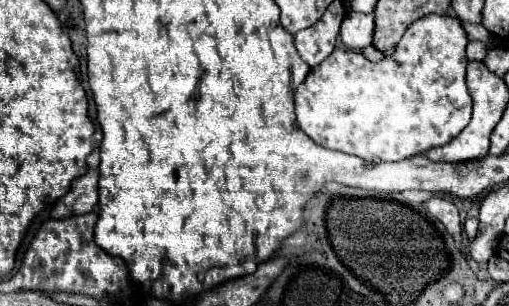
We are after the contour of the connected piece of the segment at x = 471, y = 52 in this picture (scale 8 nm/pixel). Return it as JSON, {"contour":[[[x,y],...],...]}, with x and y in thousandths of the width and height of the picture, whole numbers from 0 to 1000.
{"contour":[[[923,134],[916,173],[919,173],[919,193],[923,199],[951,199],[959,160],[955,160],[955,147],[947,134]]]}

